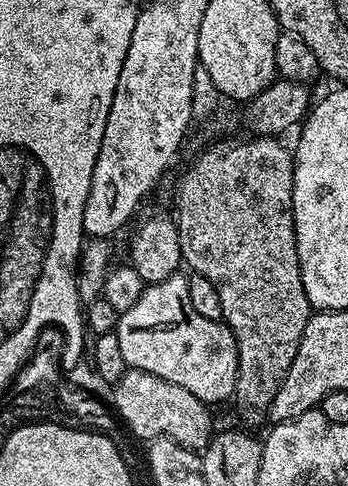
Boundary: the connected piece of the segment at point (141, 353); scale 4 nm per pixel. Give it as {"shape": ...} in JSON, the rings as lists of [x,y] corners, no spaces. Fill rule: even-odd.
{"shape":[[[178,272],[162,282],[146,285],[141,295],[126,311],[119,314],[117,329],[119,348],[123,352],[126,367],[151,372],[151,376],[159,376],[159,380],[167,380],[171,384],[179,384],[179,388],[187,388],[191,396],[199,396],[207,404],[225,402],[234,397],[237,388],[237,341],[224,321],[207,320],[207,316],[199,316],[191,305],[189,280],[184,273]]]}

